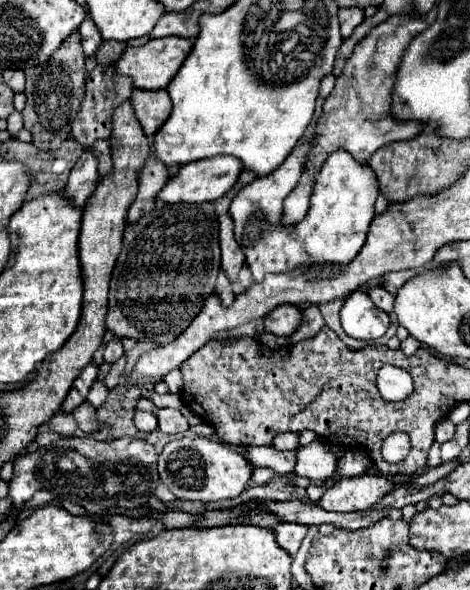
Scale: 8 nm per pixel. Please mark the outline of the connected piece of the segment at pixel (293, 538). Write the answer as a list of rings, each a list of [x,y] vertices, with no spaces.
[[[277,524],[273,528],[273,532],[275,532],[277,544],[285,552],[295,556],[299,546],[301,546],[301,542],[303,542],[303,538],[305,538],[305,534],[307,534],[307,526],[301,526],[301,524]]]

